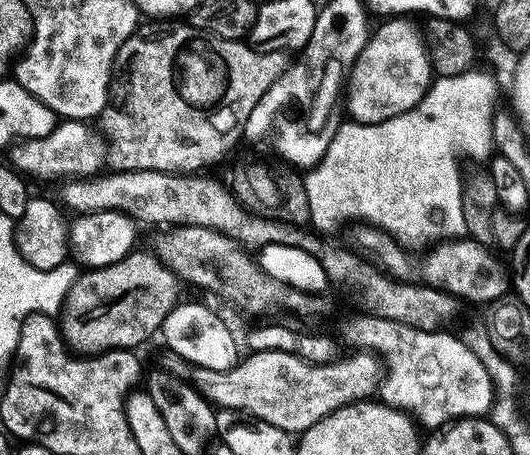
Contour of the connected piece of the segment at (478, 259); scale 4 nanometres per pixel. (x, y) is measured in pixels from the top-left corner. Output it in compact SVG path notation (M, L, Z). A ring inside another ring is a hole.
M470 239L448 240L436 244L427 254L423 265L424 282L437 290L443 290L458 299L488 305L508 294L512 288L512 278L508 266L497 259L486 244Z

